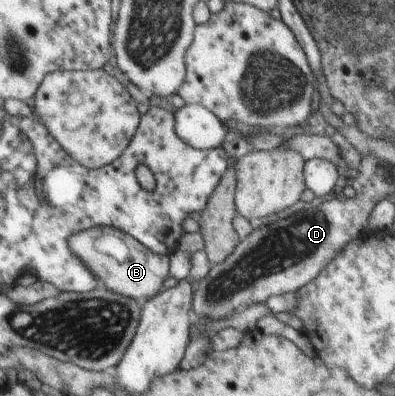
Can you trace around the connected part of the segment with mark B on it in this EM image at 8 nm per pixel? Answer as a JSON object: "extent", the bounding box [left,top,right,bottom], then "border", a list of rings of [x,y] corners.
{"extent":[70,227,171,303],"border":[[[92,227],[91,229],[87,229],[87,231],[77,233],[75,237],[71,237],[70,251],[75,251],[75,255],[79,255],[85,261],[85,265],[101,279],[101,284],[104,284],[109,290],[129,297],[129,299],[135,299],[139,303],[149,301],[157,293],[161,293],[163,289],[167,289],[163,287],[163,283],[165,283],[165,278],[171,277],[170,255],[159,255],[159,253],[148,249],[135,237],[114,227]]]}

